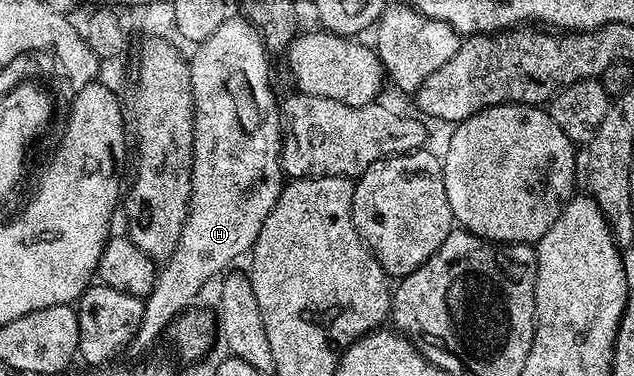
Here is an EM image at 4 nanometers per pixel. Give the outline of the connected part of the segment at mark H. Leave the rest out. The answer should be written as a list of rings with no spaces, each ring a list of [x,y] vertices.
[[[229,16],[216,31],[195,46],[190,53],[188,71],[192,88],[192,200],[188,218],[184,220],[176,249],[159,266],[156,282],[148,296],[143,298],[144,314],[138,331],[132,336],[131,352],[144,353],[156,336],[163,334],[177,313],[186,309],[213,277],[219,278],[231,261],[251,250],[262,231],[262,223],[276,205],[282,188],[280,167],[280,110],[278,96],[268,78],[269,50],[264,48],[255,27],[243,16]]]

